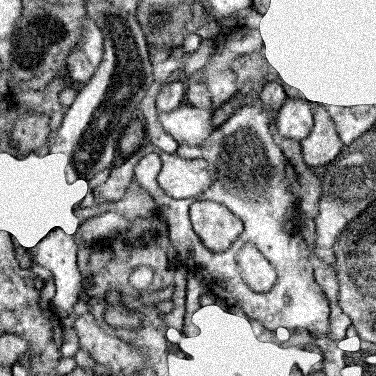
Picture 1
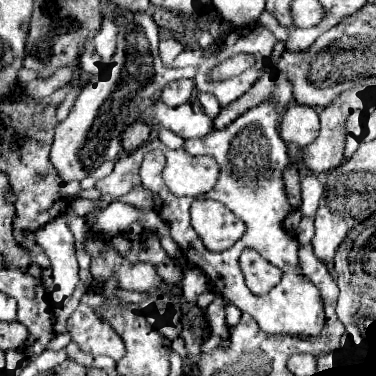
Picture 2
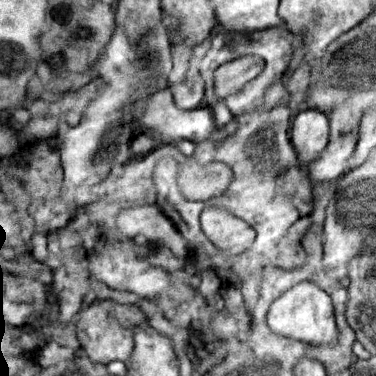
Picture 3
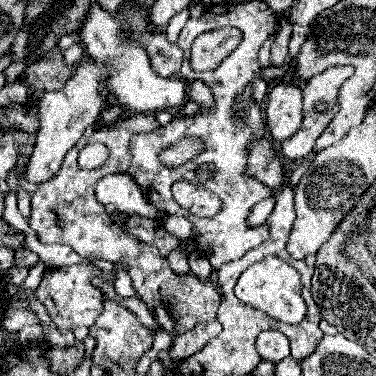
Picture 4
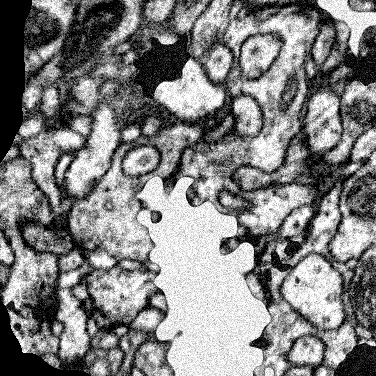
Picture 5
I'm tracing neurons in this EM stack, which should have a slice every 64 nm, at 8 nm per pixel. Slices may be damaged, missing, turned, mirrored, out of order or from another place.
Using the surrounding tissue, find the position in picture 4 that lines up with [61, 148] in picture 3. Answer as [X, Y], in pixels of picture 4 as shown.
[35, 113]

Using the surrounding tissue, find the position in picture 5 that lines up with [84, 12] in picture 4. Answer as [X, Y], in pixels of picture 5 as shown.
[133, 22]

